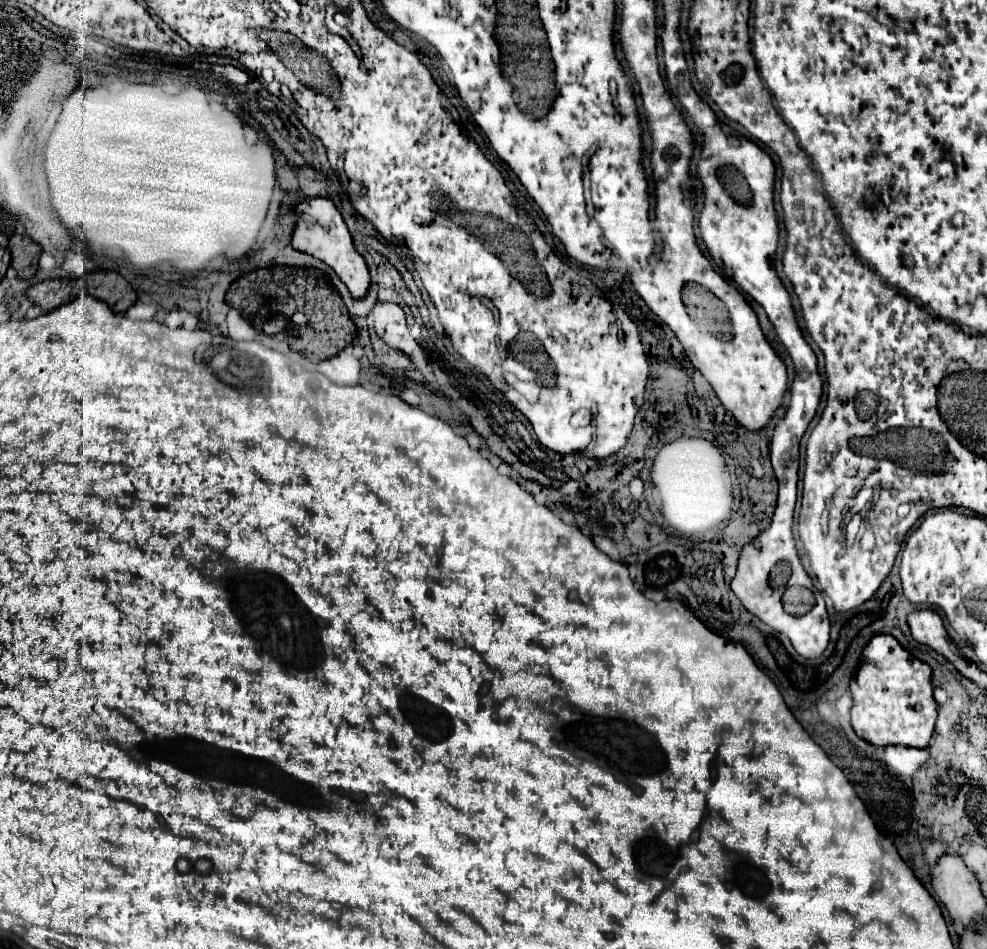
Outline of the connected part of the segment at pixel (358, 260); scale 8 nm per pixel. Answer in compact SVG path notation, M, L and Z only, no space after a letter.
M311 197L307 201L303 201L297 209L297 223L293 229L293 237L291 237L291 245L299 251L305 251L317 259L321 259L323 263L327 263L337 275L339 279L347 285L349 293L353 297L363 297L367 293L369 287L369 271L367 271L367 263L365 259L357 253L357 249L353 247L351 241L351 233L341 217L341 213L337 211L337 207L333 205L331 199L327 197Z

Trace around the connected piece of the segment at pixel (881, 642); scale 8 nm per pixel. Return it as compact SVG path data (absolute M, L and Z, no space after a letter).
M875 635L863 649L859 669L851 681L853 709L851 723L857 737L877 745L905 745L925 749L937 721L937 701L933 697L931 667L909 655L895 637Z

